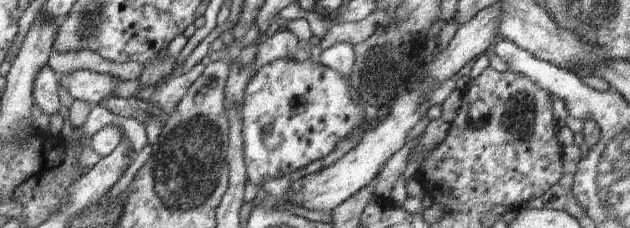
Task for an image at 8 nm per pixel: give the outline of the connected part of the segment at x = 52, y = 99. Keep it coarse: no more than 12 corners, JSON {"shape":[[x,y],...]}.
{"shape":[[48,65],[32,85],[35,105],[49,117],[58,114],[58,75]]}

